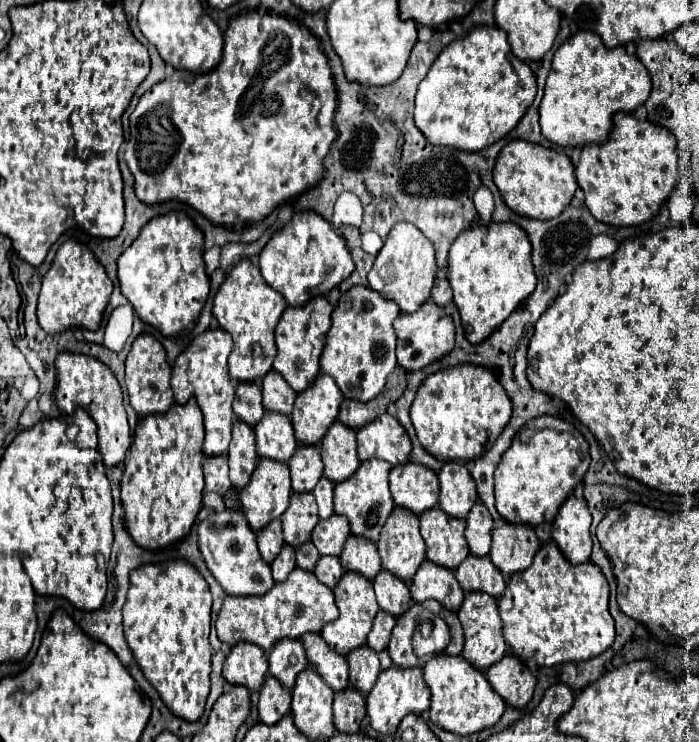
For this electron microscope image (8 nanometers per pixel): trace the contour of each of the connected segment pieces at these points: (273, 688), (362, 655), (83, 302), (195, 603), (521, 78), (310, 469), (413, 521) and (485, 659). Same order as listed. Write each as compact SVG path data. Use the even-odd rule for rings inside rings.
M268 676L260 690L260 702L258 702L260 720L268 726L276 724L282 716L290 712L290 700L292 700L290 690L286 690L276 678Z
M360 646L352 650L348 656L348 666L350 666L350 682L356 690L362 694L368 694L380 674L380 662L378 654L370 646Z
M68 240L58 248L50 270L42 278L42 290L38 298L38 324L50 334L58 334L72 326L98 330L110 294L112 282L104 266L96 262L88 246L76 240Z
M176 560L176 564L146 564L130 574L128 600L124 604L124 638L138 662L140 670L158 690L164 704L188 722L196 722L204 714L206 698L210 692L210 658L212 646L208 642L210 634L210 612L212 612L212 594L206 580L196 572L194 566L188 566L186 560Z
M476 26L466 38L448 44L430 66L430 74L416 92L414 122L430 144L480 152L520 122L534 96L536 76L512 54L504 30Z
M298 444L296 454L288 462L294 492L312 492L322 478L322 458L316 446Z
M394 508L378 540L382 568L402 582L410 582L426 558L426 546L418 530L418 516L406 508Z
M468 592L460 610L458 618L464 628L464 650L462 656L476 666L478 670L488 670L494 662L498 662L506 654L506 642L502 638L502 622L498 616L498 604L484 592Z

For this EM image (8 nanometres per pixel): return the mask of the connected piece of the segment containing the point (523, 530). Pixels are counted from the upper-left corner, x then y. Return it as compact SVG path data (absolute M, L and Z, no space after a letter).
M504 524L492 534L490 558L494 566L504 574L512 576L526 570L532 564L534 554L540 548L540 540L534 530L526 524Z

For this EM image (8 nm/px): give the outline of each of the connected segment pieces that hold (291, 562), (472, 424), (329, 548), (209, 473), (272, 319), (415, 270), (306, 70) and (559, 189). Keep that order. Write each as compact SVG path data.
M284 546L284 550L274 558L274 562L270 564L272 568L272 576L276 582L282 582L288 578L288 574L296 568L296 558L294 558L294 548L292 546Z
M460 364L430 374L410 408L416 436L438 460L474 460L488 452L512 416L512 402L496 376L480 366Z
M332 514L332 518L320 520L312 532L312 542L320 556L340 556L346 538L350 536L350 522L344 516Z
M212 456L204 460L204 478L206 478L206 492L216 492L224 496L230 488L228 480L228 458L226 456Z
M248 258L240 260L226 276L222 282L220 290L214 296L214 308L212 314L216 316L218 324L222 330L226 330L232 340L234 340L234 350L228 358L228 368L230 368L230 378L238 382L256 382L260 384L264 374L270 372L274 356L276 356L276 346L274 346L274 328L286 310L286 300L270 288L262 274L260 268L254 266Z
M398 222L382 250L376 256L376 262L372 266L372 274L368 274L370 288L376 290L380 296L396 302L402 312L416 312L428 298L430 290L436 280L436 256L434 256L434 246L420 234L420 230L414 224L408 222Z
M248 10L230 22L230 26L223 33L223 38L224 54L222 54L220 64L214 70L202 76L186 72L186 70L176 70L170 78L158 82L156 86L152 86L152 90L148 90L140 98L136 110L130 116L130 140L124 150L124 160L134 176L134 190L140 202L162 204L162 202L178 200L178 202L184 202L196 208L214 226L234 226L240 222L262 222L278 204L299 197L302 192L314 188L322 180L324 158L330 150L330 144L336 138L334 110L338 106L338 98L334 90L330 64L324 52L320 50L320 42L308 28L300 26L298 22L288 20L284 16L276 16L276 14L260 16L256 10Z
M512 140L506 144L496 158L492 174L506 206L516 214L534 220L550 220L558 216L568 206L578 188L572 162L566 154L542 148L526 140Z

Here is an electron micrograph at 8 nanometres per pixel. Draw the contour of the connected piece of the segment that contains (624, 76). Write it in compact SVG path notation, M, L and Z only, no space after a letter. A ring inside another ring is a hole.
M578 32L570 36L556 52L552 60L552 70L544 88L544 98L540 104L540 126L544 138L562 148L576 148L586 144L600 144L610 138L612 118L616 112L634 112L650 96L652 82L644 64L626 52L624 46L606 48L600 42L600 36L594 32Z

